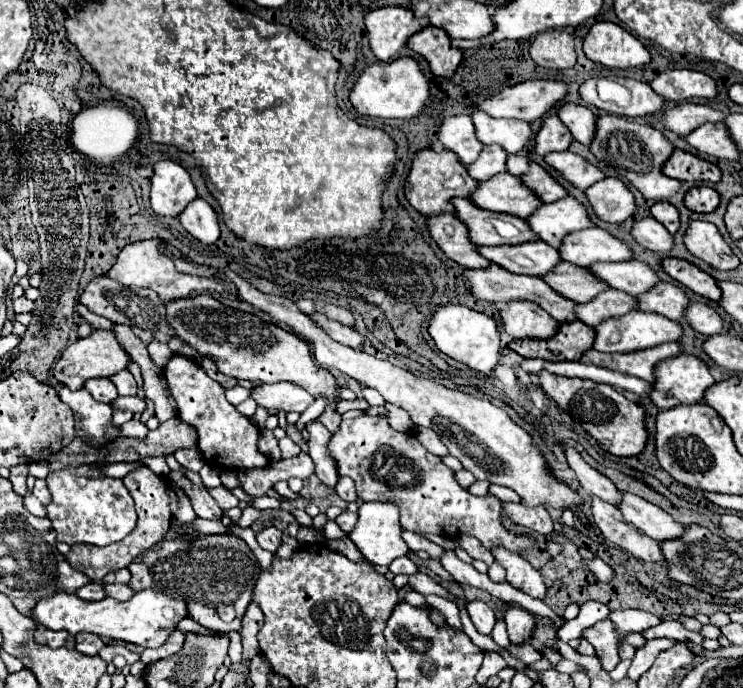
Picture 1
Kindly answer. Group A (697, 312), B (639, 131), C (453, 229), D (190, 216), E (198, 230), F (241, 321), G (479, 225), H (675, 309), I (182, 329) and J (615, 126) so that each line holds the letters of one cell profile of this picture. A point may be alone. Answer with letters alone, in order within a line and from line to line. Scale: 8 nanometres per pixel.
A
B J
C
D E
F I
G
H

